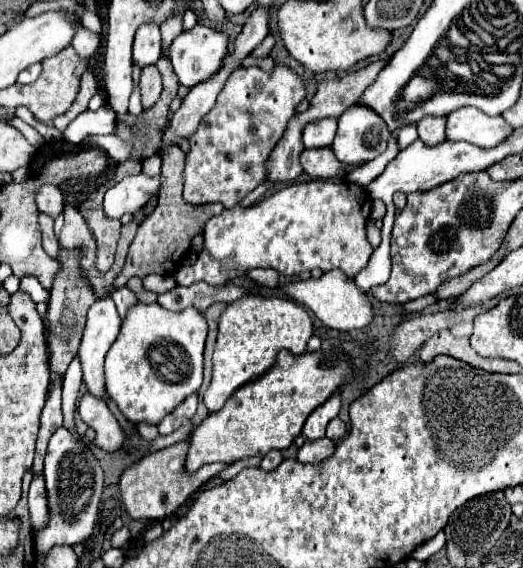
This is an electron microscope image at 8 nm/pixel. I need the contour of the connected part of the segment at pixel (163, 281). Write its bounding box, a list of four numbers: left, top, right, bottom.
[144,276,176,294]

